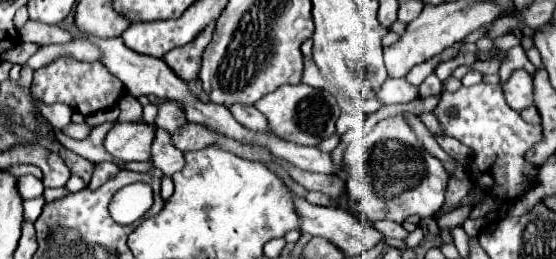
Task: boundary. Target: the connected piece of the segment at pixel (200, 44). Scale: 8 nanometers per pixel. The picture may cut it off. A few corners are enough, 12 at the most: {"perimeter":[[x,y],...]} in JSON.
{"perimeter":[[209,22],[191,44],[165,54],[165,62],[187,82],[201,70],[201,54],[213,38]]}

